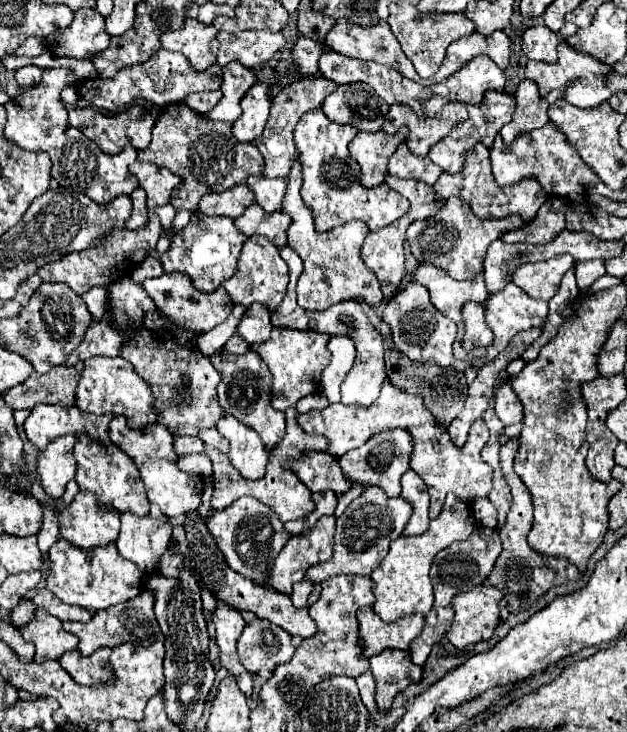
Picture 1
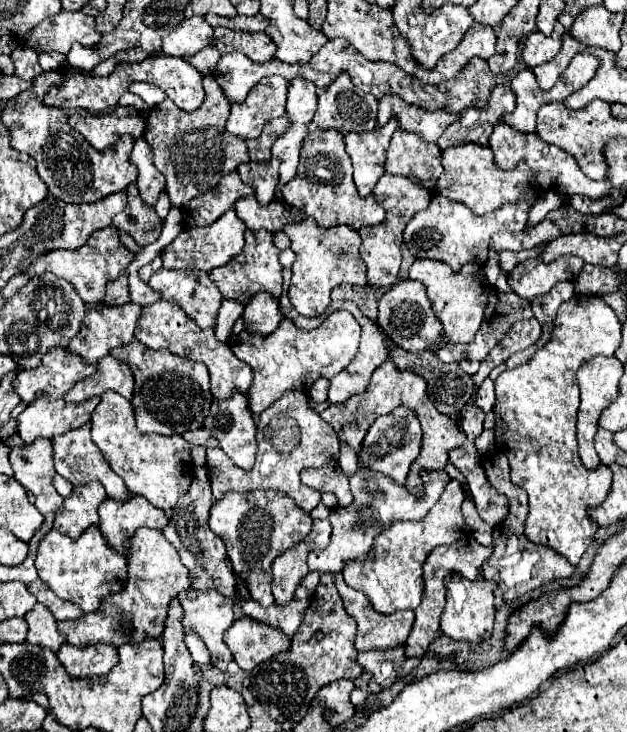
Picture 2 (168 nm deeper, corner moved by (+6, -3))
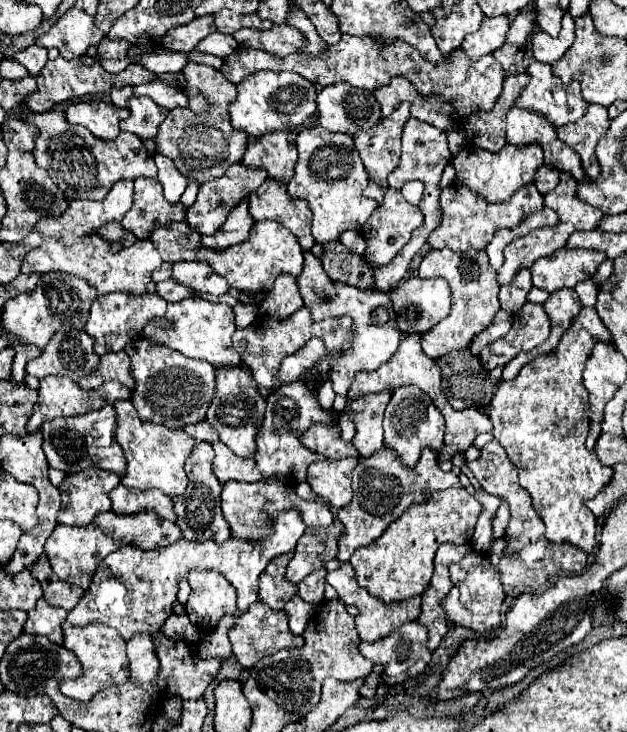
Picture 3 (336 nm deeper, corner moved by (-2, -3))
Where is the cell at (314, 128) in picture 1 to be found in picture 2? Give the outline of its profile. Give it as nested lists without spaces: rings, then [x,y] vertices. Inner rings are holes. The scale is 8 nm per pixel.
[[[314,123],[308,125],[308,135],[300,151],[300,165],[296,177],[282,191],[288,205],[304,211],[308,217],[328,229],[340,223],[352,227],[378,225],[386,219],[384,207],[372,197],[360,197],[352,181],[352,163],[344,149],[344,135],[336,129],[320,129]]]

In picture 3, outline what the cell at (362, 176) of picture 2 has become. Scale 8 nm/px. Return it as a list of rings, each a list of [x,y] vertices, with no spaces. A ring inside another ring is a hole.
[[[400,103],[398,109],[390,117],[384,117],[372,129],[358,131],[354,135],[356,149],[358,149],[358,153],[360,153],[362,161],[364,161],[364,167],[368,167],[368,175],[370,175],[370,183],[364,189],[364,195],[374,199],[378,205],[382,203],[382,199],[384,199],[384,195],[388,191],[388,175],[400,163],[400,137],[402,137],[402,129],[404,129],[404,123],[406,123],[408,117],[410,117],[410,103]]]

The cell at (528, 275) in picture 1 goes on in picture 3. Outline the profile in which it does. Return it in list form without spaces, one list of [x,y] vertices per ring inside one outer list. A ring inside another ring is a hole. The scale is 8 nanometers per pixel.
[[[558,249],[550,257],[542,257],[530,269],[532,285],[546,289],[550,293],[576,287],[576,283],[586,281],[592,277],[592,271],[606,259],[600,251],[586,251],[586,249]]]

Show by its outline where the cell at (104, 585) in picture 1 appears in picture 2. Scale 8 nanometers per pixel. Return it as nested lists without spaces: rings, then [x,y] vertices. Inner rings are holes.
[[[88,527],[88,531],[80,535],[80,539],[70,539],[58,531],[50,531],[38,547],[36,569],[38,577],[44,581],[44,585],[48,585],[54,595],[78,605],[84,613],[98,611],[104,599],[120,593],[128,583],[126,561],[120,559],[104,543],[98,527]]]

